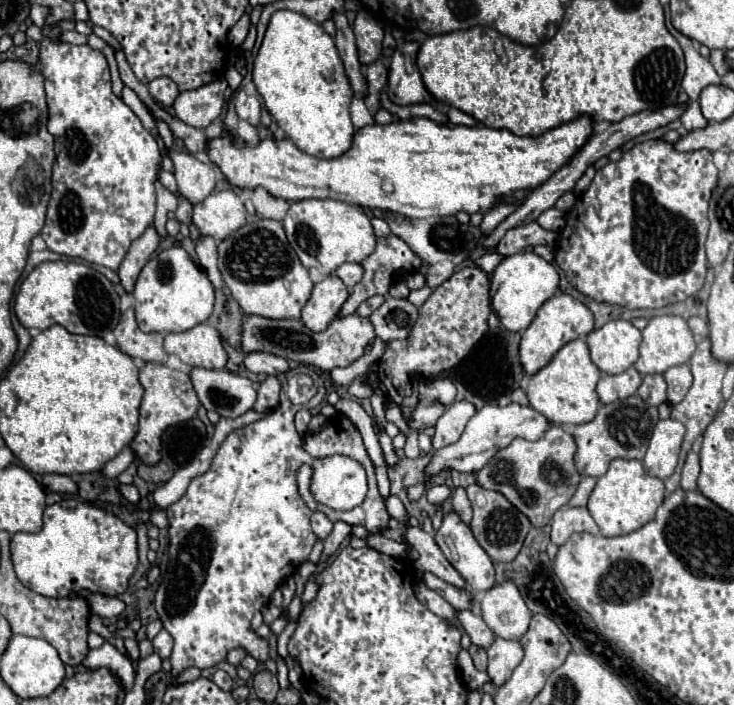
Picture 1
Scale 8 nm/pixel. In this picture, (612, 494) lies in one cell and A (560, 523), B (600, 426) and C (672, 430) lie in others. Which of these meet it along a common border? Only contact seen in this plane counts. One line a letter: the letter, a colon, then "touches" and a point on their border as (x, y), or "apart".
A: touches (593, 519)
B: touches (613, 460)
C: touches (650, 474)

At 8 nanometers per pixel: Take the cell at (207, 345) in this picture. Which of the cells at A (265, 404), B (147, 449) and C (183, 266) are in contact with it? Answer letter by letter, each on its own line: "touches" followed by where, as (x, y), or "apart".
A: apart
B: touches (181, 360)
C: touches (190, 328)

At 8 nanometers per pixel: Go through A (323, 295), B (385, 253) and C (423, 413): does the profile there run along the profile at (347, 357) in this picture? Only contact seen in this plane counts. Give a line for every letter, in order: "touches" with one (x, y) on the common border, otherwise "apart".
A: touches (314, 330)
B: touches (346, 316)
C: apart

